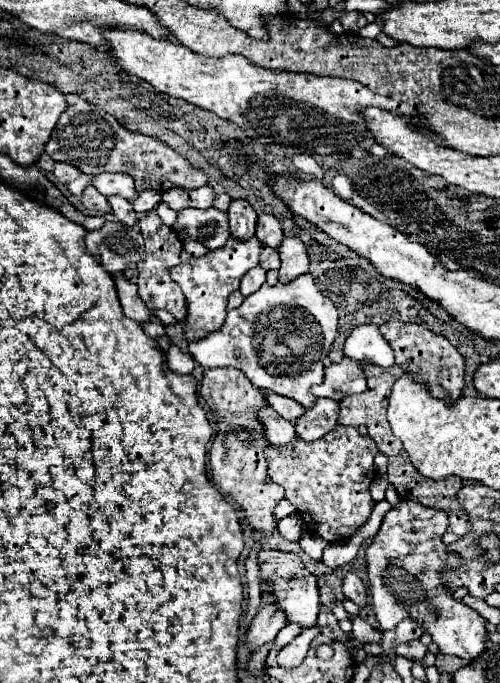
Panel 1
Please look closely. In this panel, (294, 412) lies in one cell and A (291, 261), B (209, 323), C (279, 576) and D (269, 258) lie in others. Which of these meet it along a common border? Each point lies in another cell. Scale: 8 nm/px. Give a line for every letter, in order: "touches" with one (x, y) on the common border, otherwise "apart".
A: apart
B: apart
C: apart
D: apart

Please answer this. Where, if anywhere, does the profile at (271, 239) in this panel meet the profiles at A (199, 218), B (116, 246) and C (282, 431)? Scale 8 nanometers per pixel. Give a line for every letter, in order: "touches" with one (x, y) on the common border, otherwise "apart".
A: apart
B: apart
C: apart

